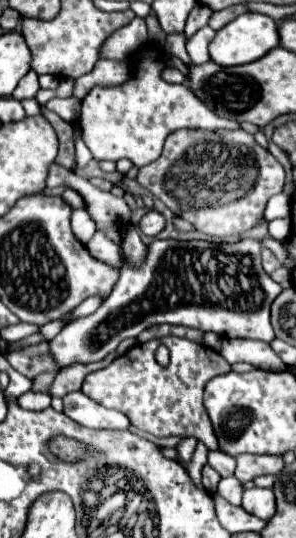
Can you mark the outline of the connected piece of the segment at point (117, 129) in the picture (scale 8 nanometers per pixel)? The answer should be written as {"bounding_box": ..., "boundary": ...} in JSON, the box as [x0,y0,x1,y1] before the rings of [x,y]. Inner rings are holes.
{"bounding_box":[79,44,239,166],"boundary":[[[153,44],[141,46],[135,54],[133,74],[119,86],[95,86],[81,100],[79,126],[83,130],[83,142],[91,150],[95,160],[121,160],[127,158],[135,166],[147,166],[159,158],[165,138],[179,128],[205,128],[205,130],[235,130],[239,124],[217,116],[207,104],[203,104],[189,86],[169,84],[161,78],[165,62],[161,48]]]}

